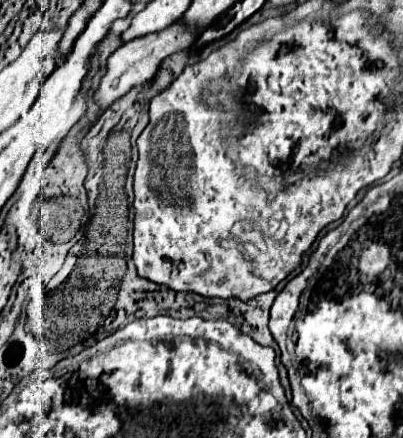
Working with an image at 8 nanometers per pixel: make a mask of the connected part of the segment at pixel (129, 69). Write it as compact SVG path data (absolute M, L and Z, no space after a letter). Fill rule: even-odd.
M177 19L171 27L159 31L159 33L149 33L149 35L143 35L143 37L137 37L137 39L131 39L131 41L123 43L107 61L107 73L101 79L101 85L95 93L95 101L103 109L107 109L107 107L113 105L115 99L125 95L133 85L143 85L143 83L151 81L155 77L161 61L175 51L189 49L195 43L195 39L199 37L199 33L201 33L199 29L185 25L183 19Z

